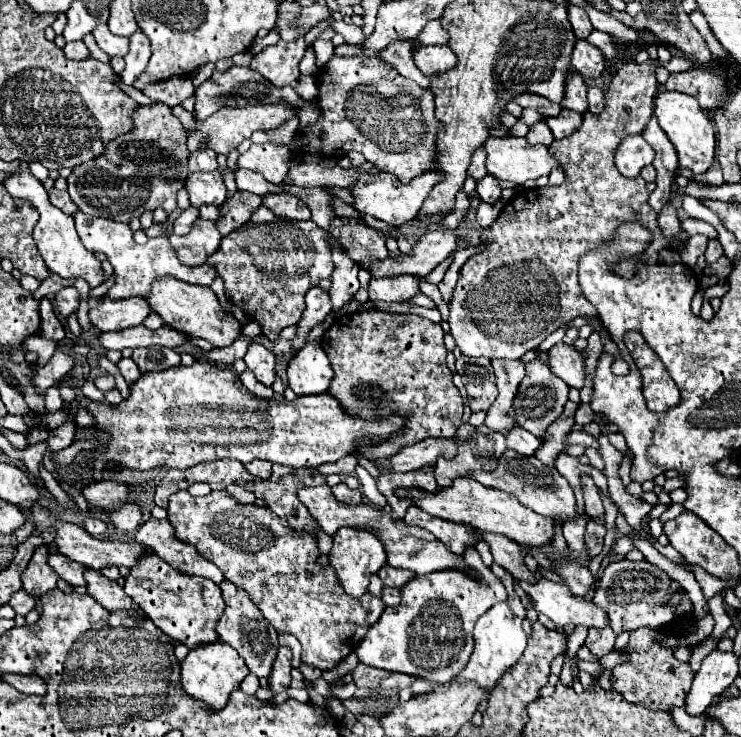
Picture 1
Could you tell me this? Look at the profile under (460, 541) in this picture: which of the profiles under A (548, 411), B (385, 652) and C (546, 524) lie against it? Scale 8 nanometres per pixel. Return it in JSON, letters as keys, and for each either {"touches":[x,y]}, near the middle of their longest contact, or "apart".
{"A":"apart","B":{"touches":[466,549]},"C":{"touches":[444,519]}}

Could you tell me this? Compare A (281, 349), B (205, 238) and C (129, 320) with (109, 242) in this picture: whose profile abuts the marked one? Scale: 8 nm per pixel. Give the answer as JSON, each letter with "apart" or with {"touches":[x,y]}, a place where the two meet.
{"A":"apart","B":{"touches":[179,258]},"C":{"touches":[126,298]}}

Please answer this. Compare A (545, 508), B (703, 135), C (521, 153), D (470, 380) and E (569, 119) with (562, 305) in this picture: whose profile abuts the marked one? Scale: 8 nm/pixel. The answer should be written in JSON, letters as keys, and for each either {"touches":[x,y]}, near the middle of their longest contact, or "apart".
{"A":"apart","B":{"touches":[653,103]},"C":{"touches":[554,156]},"D":{"touches":[477,356]},"E":{"touches":[573,132]}}

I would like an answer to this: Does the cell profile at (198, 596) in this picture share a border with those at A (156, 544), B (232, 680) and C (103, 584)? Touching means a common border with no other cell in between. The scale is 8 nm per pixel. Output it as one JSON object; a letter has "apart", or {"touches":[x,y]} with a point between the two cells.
{"A":{"touches":[182,571]},"B":{"touches":[204,643]},"C":{"touches":[129,597]}}

